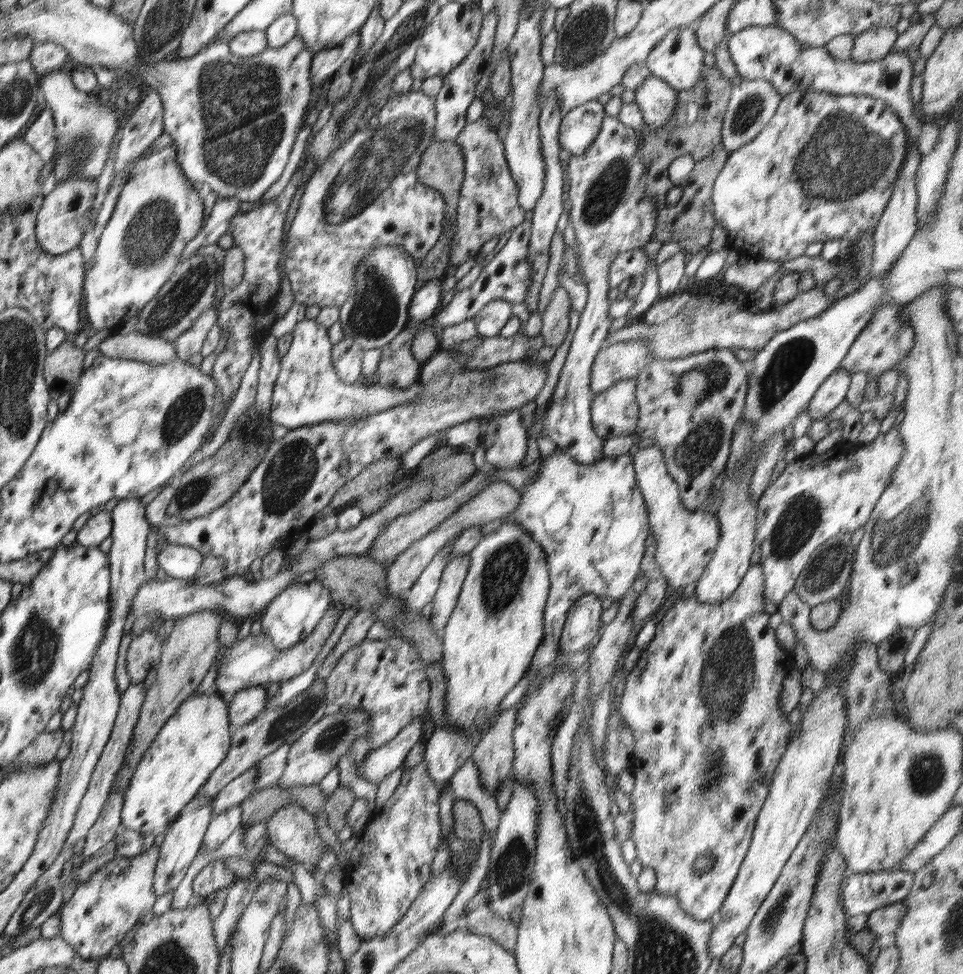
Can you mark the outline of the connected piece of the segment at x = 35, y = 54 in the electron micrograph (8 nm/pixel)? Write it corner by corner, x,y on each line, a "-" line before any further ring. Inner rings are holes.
54,41
35,43
29,56
29,61
32,68
36,70
39,83
43,76
62,69
66,60
69,60
68,51

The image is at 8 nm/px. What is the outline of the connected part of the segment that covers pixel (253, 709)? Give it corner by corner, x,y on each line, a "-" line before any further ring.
266,684
252,685
229,697
229,725
238,729
254,721
267,706

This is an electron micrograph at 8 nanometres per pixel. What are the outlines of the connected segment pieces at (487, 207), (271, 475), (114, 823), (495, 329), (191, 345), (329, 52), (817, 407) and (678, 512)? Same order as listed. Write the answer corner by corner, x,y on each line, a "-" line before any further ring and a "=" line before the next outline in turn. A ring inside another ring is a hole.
482,116
476,122
468,122
465,128
458,134
455,143
460,146
465,159
465,174
462,187
460,188
460,198
457,206
457,228
454,235
454,243
449,250
449,266
459,267
469,258
477,257
484,243
493,238
501,238
501,235
512,228
516,228
526,220
525,211
518,204
516,183
512,179
512,174
507,168
507,160
505,158
505,149
503,142
498,139
497,130
490,129
488,119
=
530,360
502,363
487,369
459,370
446,374
442,381
436,378
429,380
430,382
419,382
420,387
424,386
424,396
418,397
414,402
393,406
391,409
366,416
353,424
329,419
289,429
284,437
270,443
264,458
223,506
215,508
206,516
183,521
175,526
163,524
157,528
158,540
160,543
167,542
195,548
203,556
217,556
223,560
227,576
242,575
256,558
263,558
276,546
286,549
298,539
299,535
304,536
314,518
320,516
321,510
332,500
334,493
356,478
369,464
382,457
402,457
409,448
424,438
455,424
520,409
523,404
534,400
546,385
548,363
=
110,792
96,822
85,836
86,843
81,852
85,859
110,842
122,828
121,810
124,799
121,792
=
496,299
473,316
477,334
480,337
492,338
502,334
506,322
512,316
513,303
502,299
=
215,308
204,309
202,314
195,318
192,326
186,332
183,332
173,343
176,347
176,354
180,360
187,361
190,356
194,356
201,351
208,331
217,322
217,313
=
355,32
346,37
342,44
334,48
321,50
313,56
310,69
310,82
314,89
319,89
329,82
333,74
344,64
344,61
359,47
360,35
=
835,370
818,388
807,406
808,414
816,419
825,419
840,402
844,402
850,389
851,372
=
656,445
639,448
632,457
637,478
636,484
638,484
638,488
642,493
648,513
649,534
652,533
656,540
656,564
660,567
662,575
667,578
668,584
676,589
684,589
692,583
697,583
708,563
712,560
721,533
718,517
714,512
710,513
707,509
688,510
683,507
679,499
678,485
668,474
664,457

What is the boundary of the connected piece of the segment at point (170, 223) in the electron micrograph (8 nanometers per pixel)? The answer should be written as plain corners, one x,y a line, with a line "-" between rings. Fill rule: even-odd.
171,144
136,163
130,181
124,184
110,220
101,232
96,252
94,252
94,260
86,268
83,282
86,320
96,330
112,328
113,333
118,333
132,316
139,314
170,280
175,268
179,265
184,247
203,227
202,224
205,222
202,215
203,200
198,195
194,184
180,172
176,156
177,152

